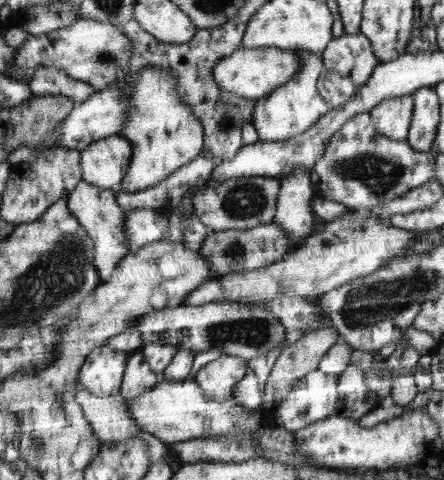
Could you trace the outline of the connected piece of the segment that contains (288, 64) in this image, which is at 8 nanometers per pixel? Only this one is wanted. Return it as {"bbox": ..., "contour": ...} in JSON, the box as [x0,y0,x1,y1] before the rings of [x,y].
{"bbox":[214,47,301,98],"contour":[[[240,47],[232,55],[225,56],[214,68],[219,88],[236,96],[260,98],[272,94],[276,88],[285,86],[289,80],[301,74],[301,57],[294,49],[276,47]]]}

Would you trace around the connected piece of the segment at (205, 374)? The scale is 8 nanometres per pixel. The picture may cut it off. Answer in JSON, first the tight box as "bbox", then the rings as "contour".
{"bbox":[193,355,246,400],"contour":[[[220,355],[218,359],[202,366],[193,381],[202,384],[202,392],[206,392],[206,397],[218,400],[220,396],[226,398],[226,394],[232,398],[232,388],[244,378],[244,374],[246,362],[242,358]]]}

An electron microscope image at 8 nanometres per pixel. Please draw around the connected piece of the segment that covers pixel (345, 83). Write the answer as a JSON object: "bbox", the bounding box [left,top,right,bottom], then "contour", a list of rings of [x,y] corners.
{"bbox":[317,69,355,108],"contour":[[[325,69],[321,71],[317,83],[318,92],[333,108],[344,105],[355,95],[355,82],[348,76],[342,76],[336,71]]]}

